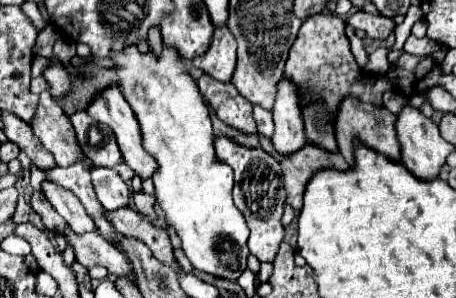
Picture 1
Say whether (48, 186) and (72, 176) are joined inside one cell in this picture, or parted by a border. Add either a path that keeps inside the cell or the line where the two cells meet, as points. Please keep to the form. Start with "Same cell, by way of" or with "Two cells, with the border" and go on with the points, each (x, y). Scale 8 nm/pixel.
Two cells, with the border (45, 178), (52, 179), (52, 182), (71, 190), (78, 197), (81, 205), (84, 206), (88, 214), (93, 218), (98, 232)

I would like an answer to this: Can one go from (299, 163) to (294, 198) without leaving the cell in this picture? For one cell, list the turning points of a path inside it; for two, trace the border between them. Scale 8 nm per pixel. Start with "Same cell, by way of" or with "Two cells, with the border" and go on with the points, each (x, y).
Same cell, by way of (299, 179)

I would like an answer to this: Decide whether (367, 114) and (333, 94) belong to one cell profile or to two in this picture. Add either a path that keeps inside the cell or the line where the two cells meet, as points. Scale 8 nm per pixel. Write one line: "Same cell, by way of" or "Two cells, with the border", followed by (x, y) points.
Two cells, with the border (339, 153), (335, 123), (344, 98), (357, 98), (362, 102), (382, 107)

